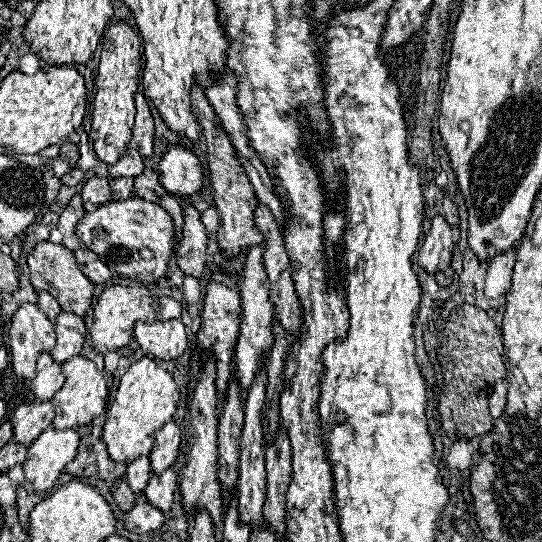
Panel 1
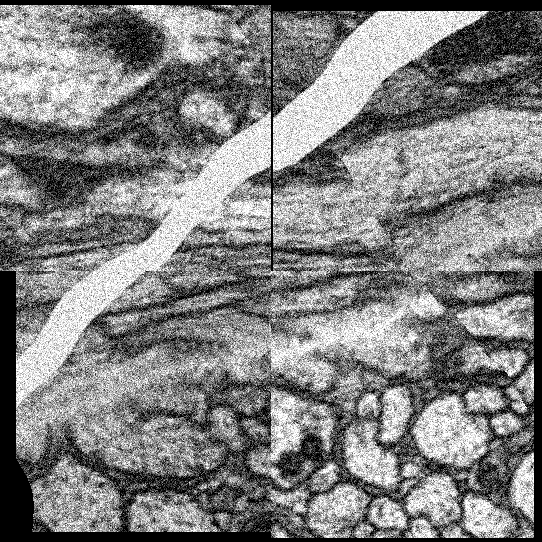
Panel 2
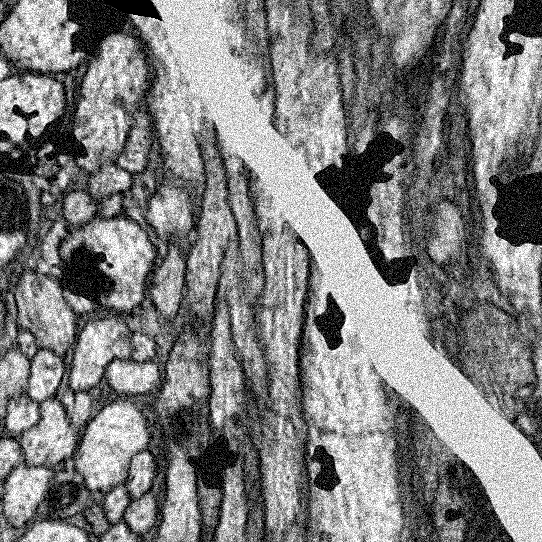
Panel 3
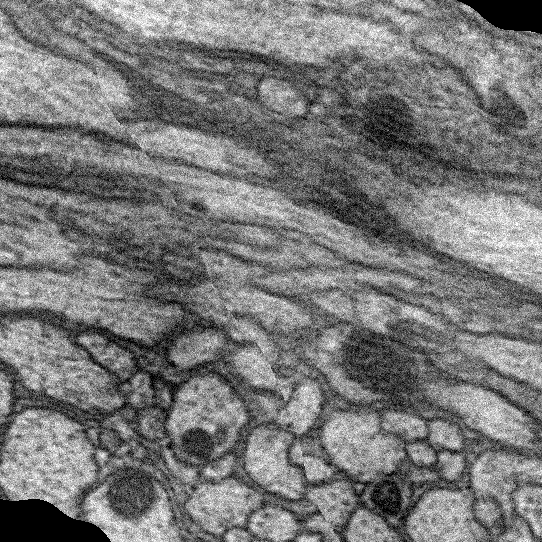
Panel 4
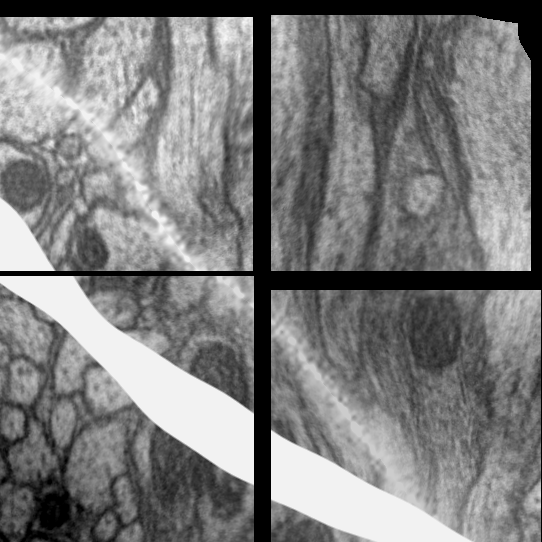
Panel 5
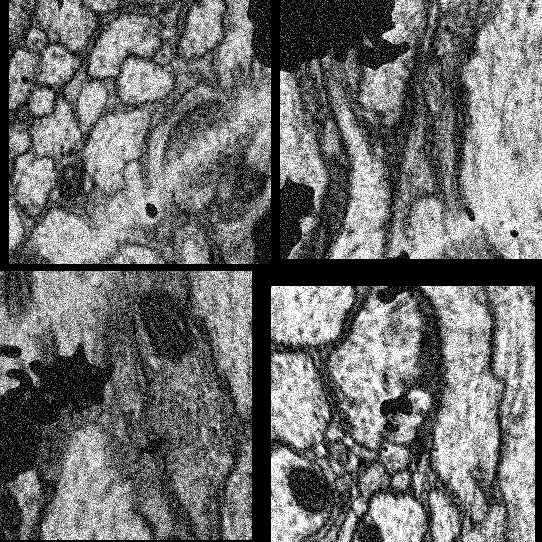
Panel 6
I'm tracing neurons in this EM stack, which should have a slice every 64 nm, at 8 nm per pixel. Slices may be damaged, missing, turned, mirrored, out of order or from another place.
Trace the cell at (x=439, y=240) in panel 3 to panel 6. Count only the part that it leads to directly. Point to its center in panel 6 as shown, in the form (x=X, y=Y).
(x=423, y=222)

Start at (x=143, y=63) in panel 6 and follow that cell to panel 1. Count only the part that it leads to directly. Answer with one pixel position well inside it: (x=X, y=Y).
(x=168, y=340)

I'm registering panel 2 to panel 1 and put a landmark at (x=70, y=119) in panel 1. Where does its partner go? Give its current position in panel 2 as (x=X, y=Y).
(x=182, y=505)

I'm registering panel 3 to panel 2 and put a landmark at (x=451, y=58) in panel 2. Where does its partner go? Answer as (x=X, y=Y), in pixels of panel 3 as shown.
(x=467, y=478)

